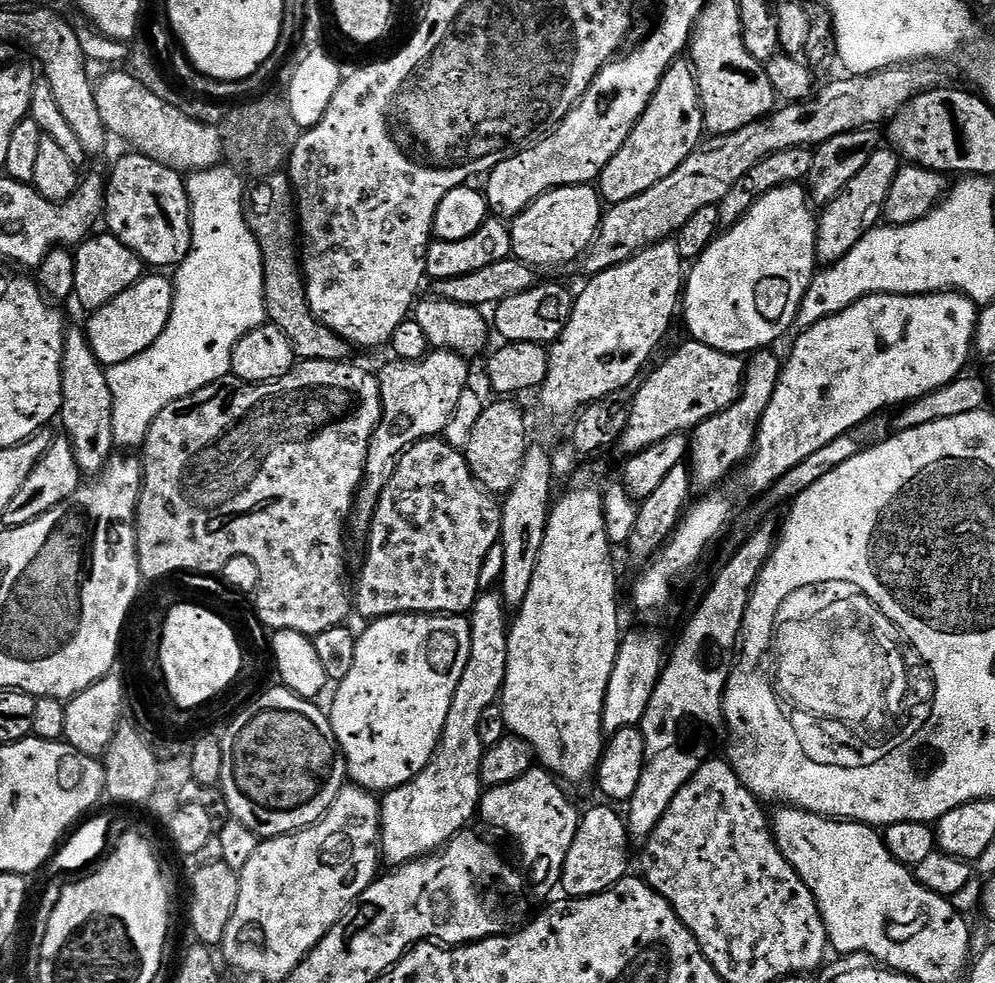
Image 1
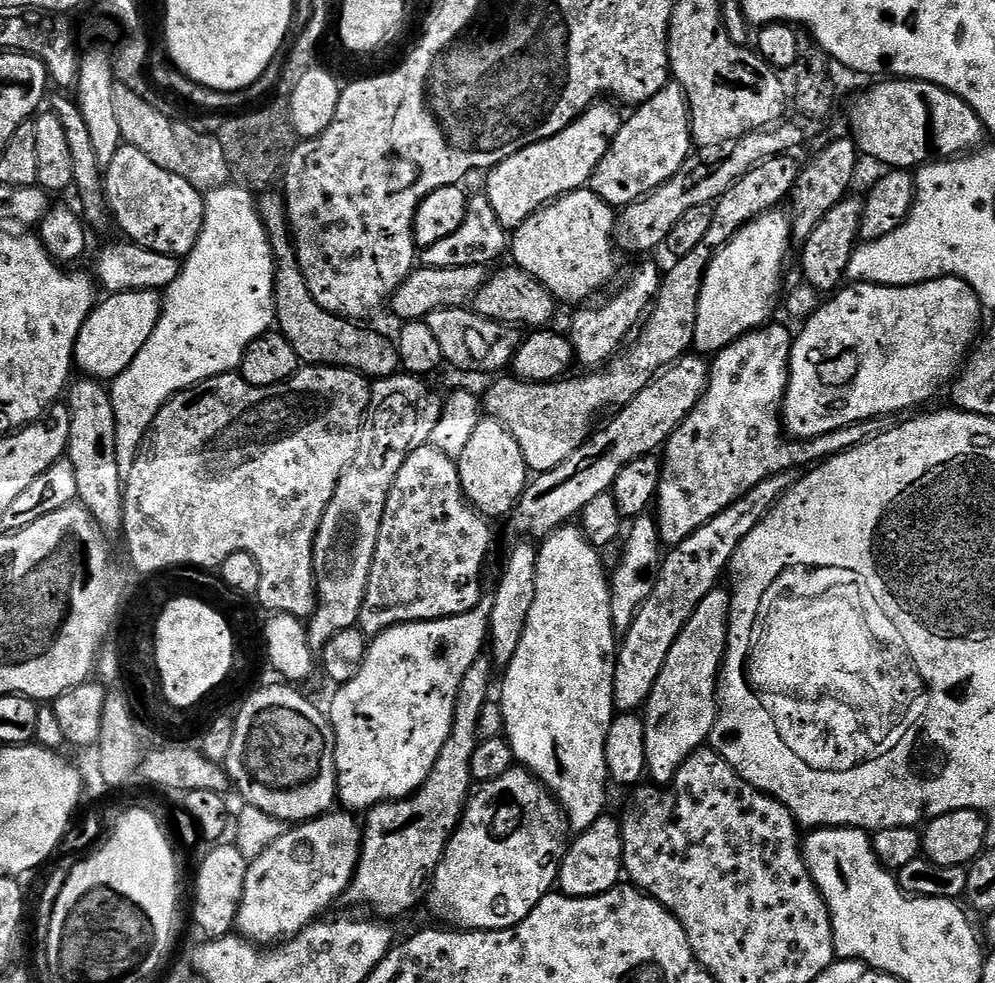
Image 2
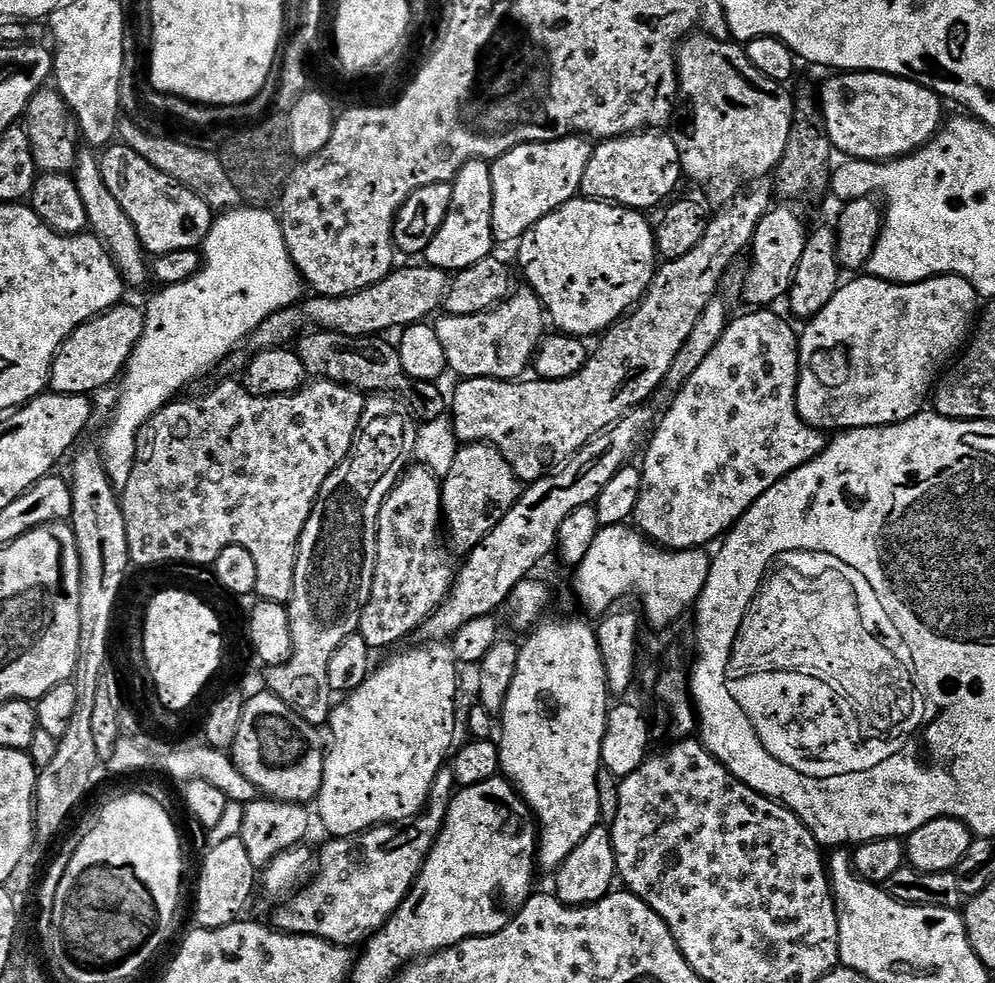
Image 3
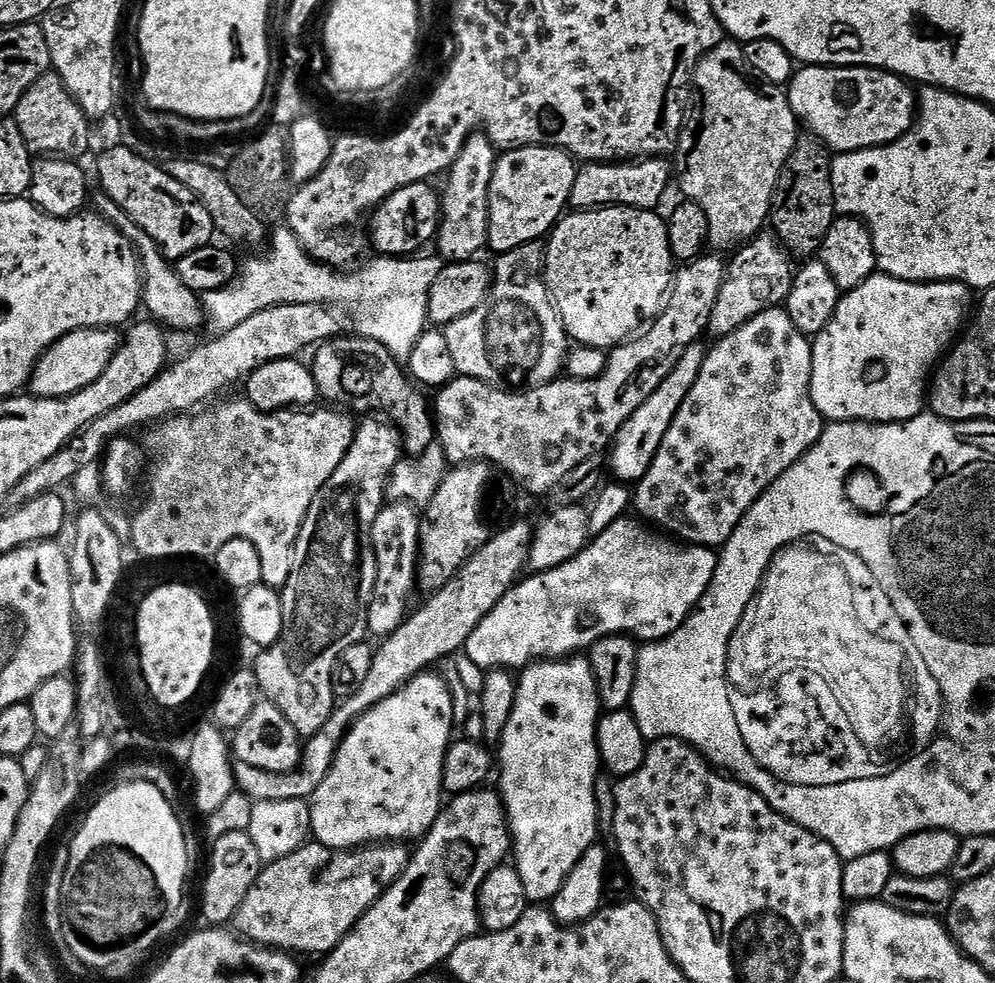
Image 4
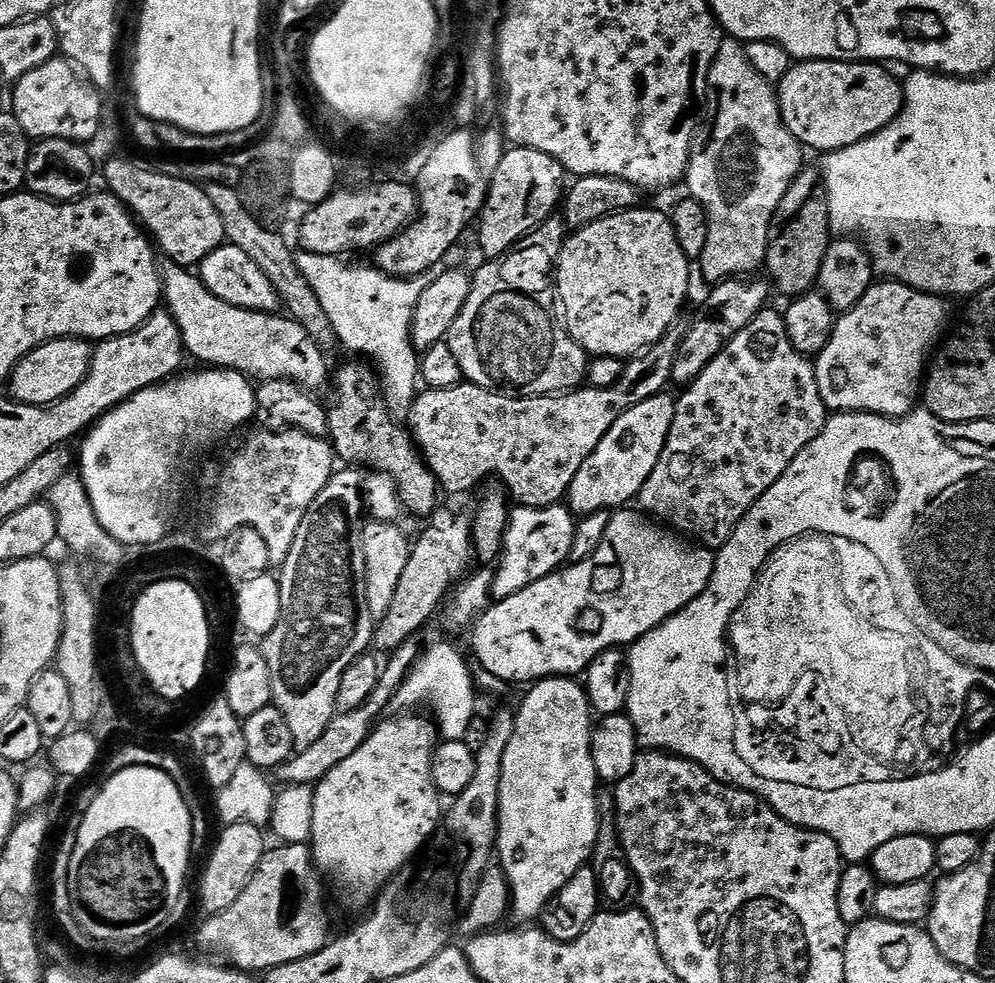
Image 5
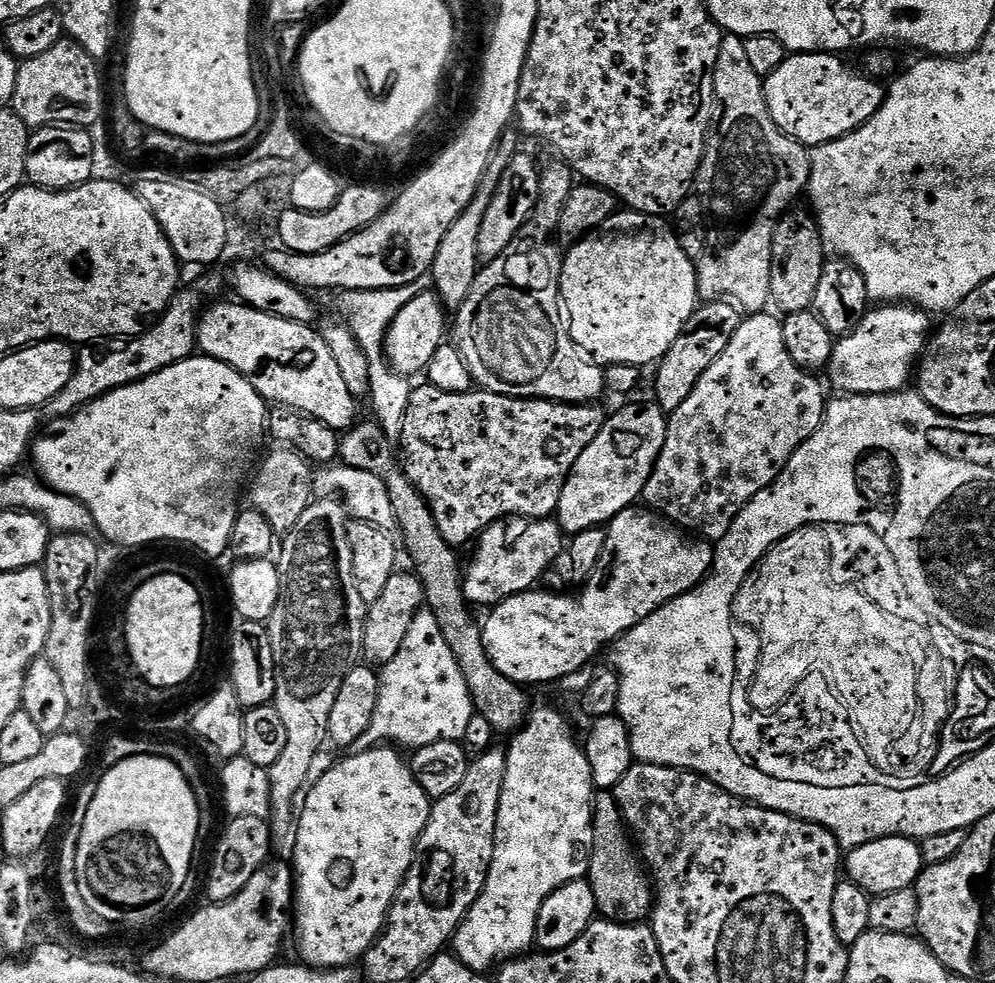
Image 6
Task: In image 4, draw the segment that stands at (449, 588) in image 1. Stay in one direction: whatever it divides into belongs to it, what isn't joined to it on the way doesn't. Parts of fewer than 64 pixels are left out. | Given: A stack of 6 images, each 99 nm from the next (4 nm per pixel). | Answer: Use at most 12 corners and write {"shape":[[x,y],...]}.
{"shape":[[385,503],[368,636],[394,634],[418,588],[421,513]]}

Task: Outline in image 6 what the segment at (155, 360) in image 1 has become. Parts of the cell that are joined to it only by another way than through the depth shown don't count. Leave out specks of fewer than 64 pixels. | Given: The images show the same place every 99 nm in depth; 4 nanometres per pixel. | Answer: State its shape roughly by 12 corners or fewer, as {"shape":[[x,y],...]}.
{"shape":[[420,284],[345,292],[343,319],[370,362],[372,412],[399,441],[413,381],[384,339]]}

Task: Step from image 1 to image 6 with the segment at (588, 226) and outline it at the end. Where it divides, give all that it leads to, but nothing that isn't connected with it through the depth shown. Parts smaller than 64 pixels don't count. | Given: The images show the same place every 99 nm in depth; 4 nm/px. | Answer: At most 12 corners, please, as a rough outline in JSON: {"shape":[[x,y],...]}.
{"shape":[[663,219],[567,249],[568,333],[601,366],[655,365],[696,312]]}

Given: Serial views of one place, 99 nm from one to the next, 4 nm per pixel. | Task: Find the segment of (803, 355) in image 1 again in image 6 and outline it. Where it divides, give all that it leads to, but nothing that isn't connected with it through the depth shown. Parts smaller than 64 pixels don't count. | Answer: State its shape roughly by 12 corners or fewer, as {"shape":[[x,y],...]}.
{"shape":[[907,303],[865,312],[833,343],[840,394],[899,392],[930,339]]}

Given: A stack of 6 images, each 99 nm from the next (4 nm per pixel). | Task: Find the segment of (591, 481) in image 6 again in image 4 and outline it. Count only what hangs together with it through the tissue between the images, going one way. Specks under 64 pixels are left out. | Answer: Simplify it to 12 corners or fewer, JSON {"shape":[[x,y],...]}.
{"shape":[[705,345],[678,358],[610,445],[610,472],[638,482],[650,470]]}

